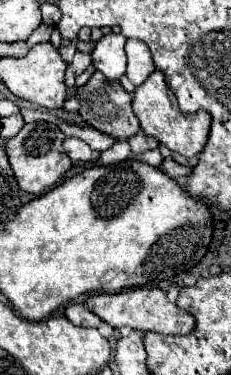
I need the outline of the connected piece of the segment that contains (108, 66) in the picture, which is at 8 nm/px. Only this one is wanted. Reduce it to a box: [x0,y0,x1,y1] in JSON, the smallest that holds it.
[93,33,127,81]

